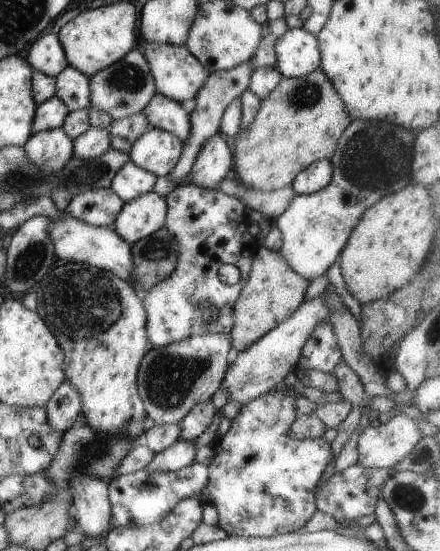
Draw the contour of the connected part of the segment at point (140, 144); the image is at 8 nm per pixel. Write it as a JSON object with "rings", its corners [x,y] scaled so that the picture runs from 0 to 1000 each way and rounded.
{"rings":[[[341,232],[314,249],[293,276],[307,299],[359,319],[373,319],[402,299],[418,261],[400,245]]]}

